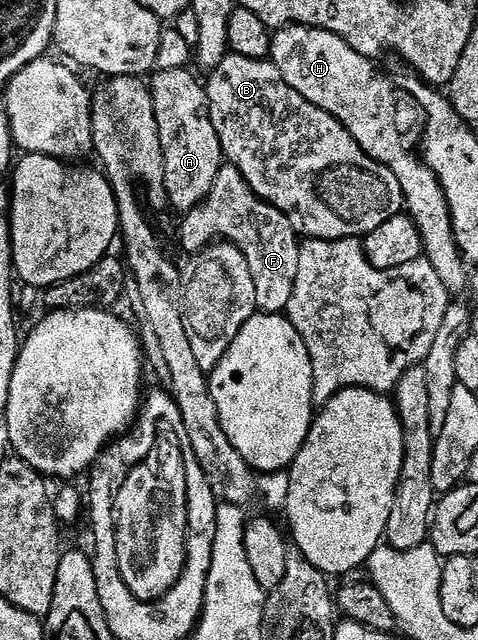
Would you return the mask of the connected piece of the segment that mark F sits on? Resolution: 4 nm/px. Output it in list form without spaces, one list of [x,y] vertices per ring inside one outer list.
[[[231,164],[221,166],[218,172],[218,180],[214,180],[214,188],[206,196],[206,200],[187,211],[183,215],[184,223],[180,226],[180,246],[185,250],[185,255],[199,254],[207,246],[213,245],[217,240],[232,243],[237,246],[246,258],[246,264],[250,268],[250,276],[254,278],[256,289],[257,307],[265,314],[279,314],[287,311],[290,304],[290,296],[294,292],[294,280],[298,276],[298,256],[302,245],[296,229],[290,224],[290,220],[278,208],[274,208],[269,202],[263,202],[250,188],[250,184],[242,176],[239,169]]]

